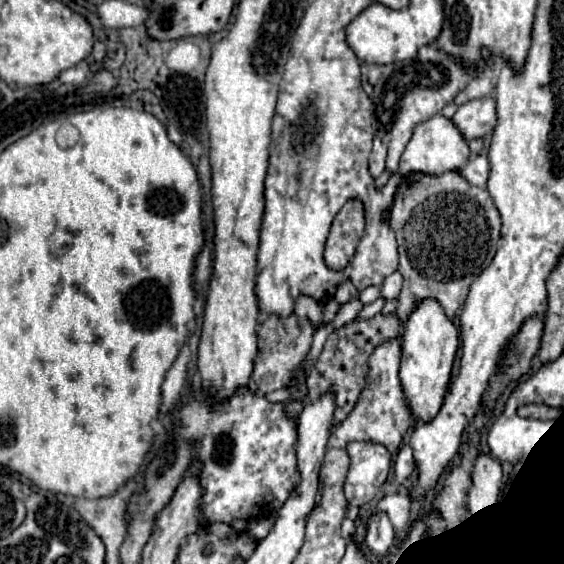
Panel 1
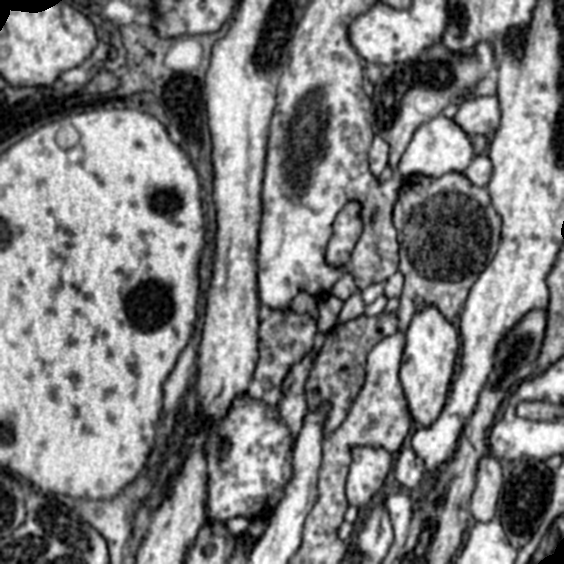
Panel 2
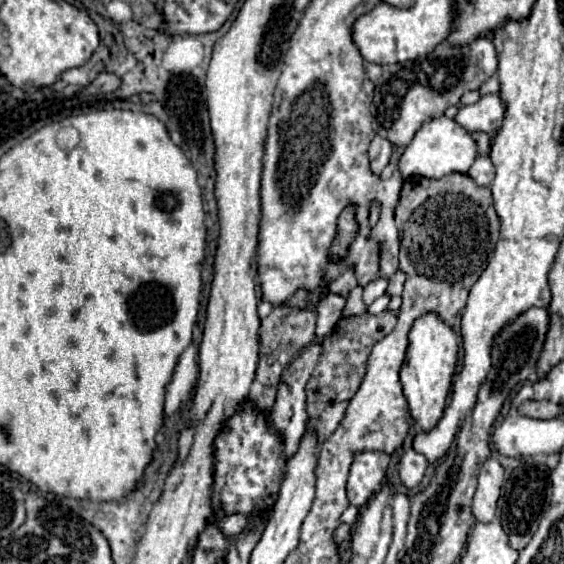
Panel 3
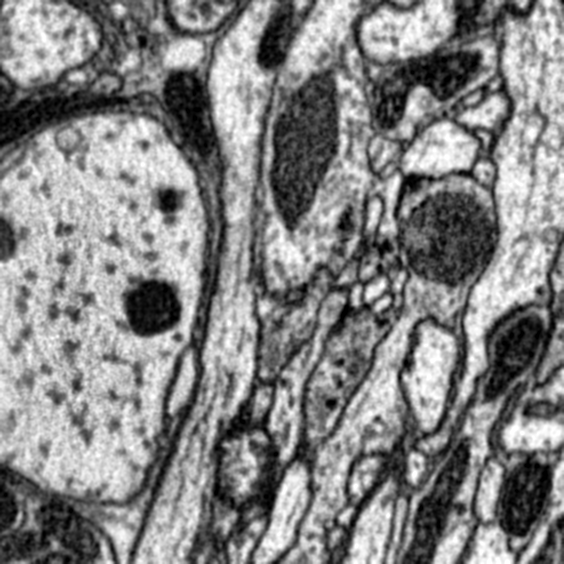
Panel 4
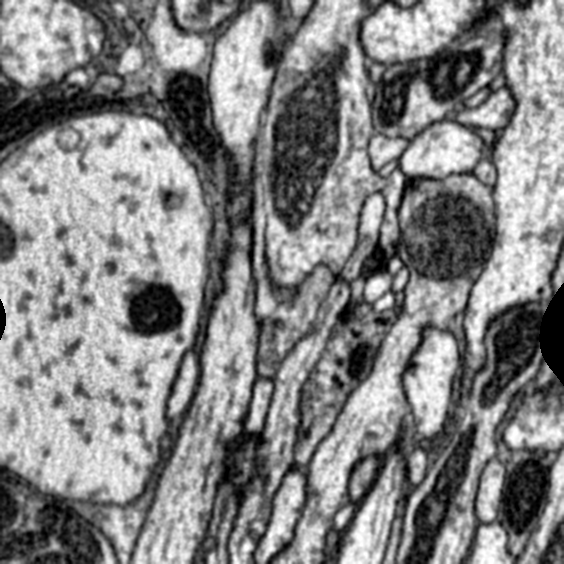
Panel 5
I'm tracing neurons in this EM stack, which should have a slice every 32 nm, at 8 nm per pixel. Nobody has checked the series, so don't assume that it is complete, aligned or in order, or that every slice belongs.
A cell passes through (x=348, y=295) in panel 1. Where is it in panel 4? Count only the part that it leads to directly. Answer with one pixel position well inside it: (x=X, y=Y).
(x=348, y=277)

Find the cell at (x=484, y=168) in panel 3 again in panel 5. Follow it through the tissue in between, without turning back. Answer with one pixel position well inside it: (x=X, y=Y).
(x=485, y=172)

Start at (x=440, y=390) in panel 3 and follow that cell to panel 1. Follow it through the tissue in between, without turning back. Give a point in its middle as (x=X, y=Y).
(x=430, y=342)

